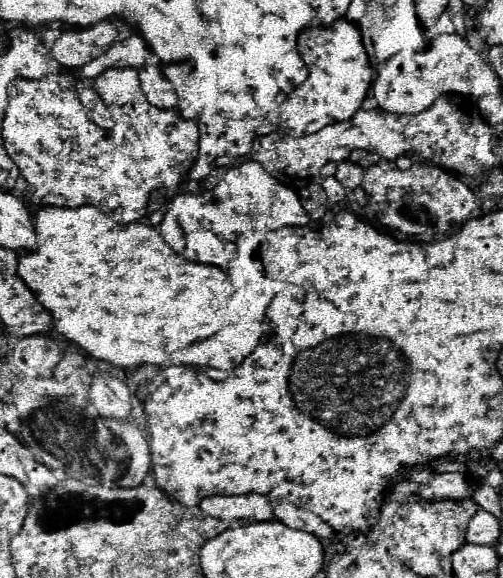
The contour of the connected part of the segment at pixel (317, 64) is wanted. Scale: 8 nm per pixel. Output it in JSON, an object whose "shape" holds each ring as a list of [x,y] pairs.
{"shape":[[[344,19],[336,21],[328,29],[306,29],[300,37],[298,51],[310,69],[310,77],[280,105],[282,127],[294,137],[304,135],[312,123],[336,123],[350,119],[362,107],[375,75],[375,70],[368,67],[358,29]]]}

